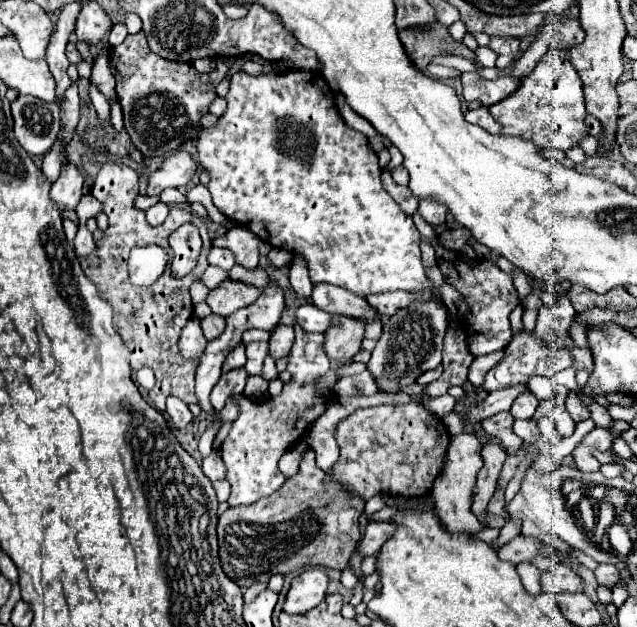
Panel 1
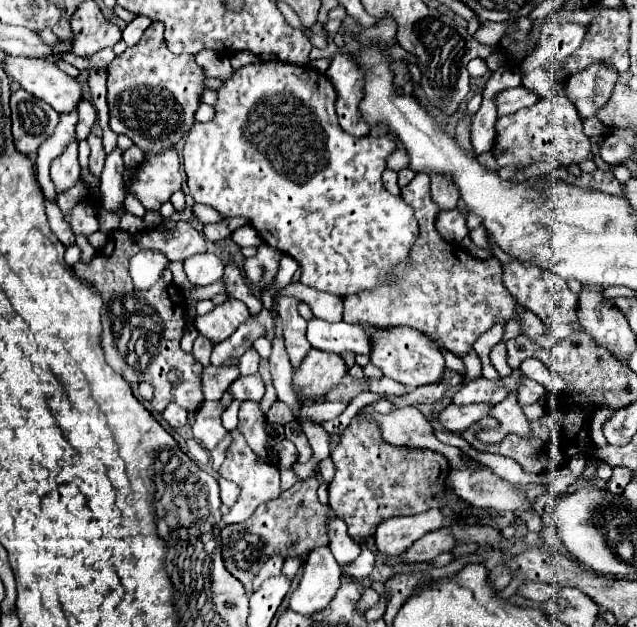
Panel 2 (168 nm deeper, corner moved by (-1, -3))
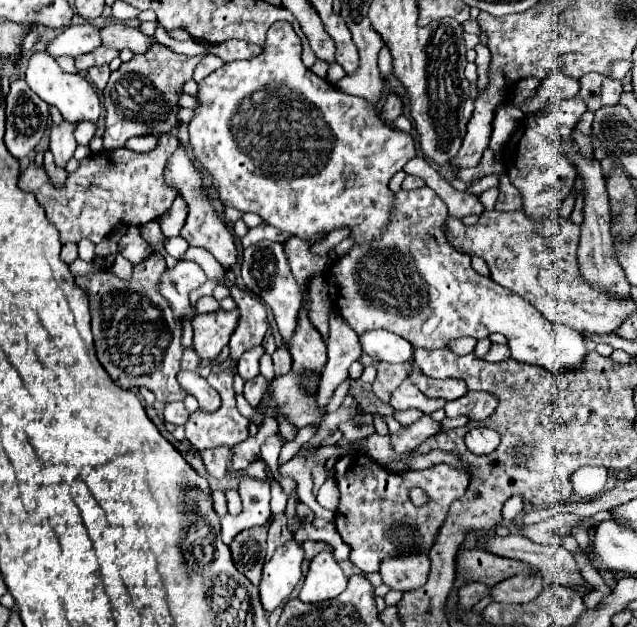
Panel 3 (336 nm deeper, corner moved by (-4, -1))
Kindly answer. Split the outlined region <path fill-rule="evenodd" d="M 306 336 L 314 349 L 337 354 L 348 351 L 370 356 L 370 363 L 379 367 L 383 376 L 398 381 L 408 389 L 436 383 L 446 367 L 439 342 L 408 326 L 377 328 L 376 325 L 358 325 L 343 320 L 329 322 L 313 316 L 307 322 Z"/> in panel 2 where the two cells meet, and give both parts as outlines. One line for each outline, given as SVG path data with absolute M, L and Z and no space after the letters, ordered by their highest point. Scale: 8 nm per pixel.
M313 316L307 322L306 336L314 349L337 354L348 351L370 356L369 338L358 324L343 320L329 322Z
M361 324L360 327L369 338L370 363L379 367L383 376L398 381L408 389L436 383L442 377L446 361L440 350L441 345L422 331L408 326L377 328L376 325Z

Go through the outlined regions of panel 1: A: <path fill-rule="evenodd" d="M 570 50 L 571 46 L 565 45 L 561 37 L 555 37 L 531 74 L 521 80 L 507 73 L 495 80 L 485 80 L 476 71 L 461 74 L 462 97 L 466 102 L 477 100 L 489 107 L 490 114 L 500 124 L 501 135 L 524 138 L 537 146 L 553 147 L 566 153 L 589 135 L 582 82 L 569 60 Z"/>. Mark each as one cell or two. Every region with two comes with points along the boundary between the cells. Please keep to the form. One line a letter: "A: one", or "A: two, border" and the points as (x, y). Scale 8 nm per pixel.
A: two, border (521, 80), (519, 85), (509, 95), (489, 107)

